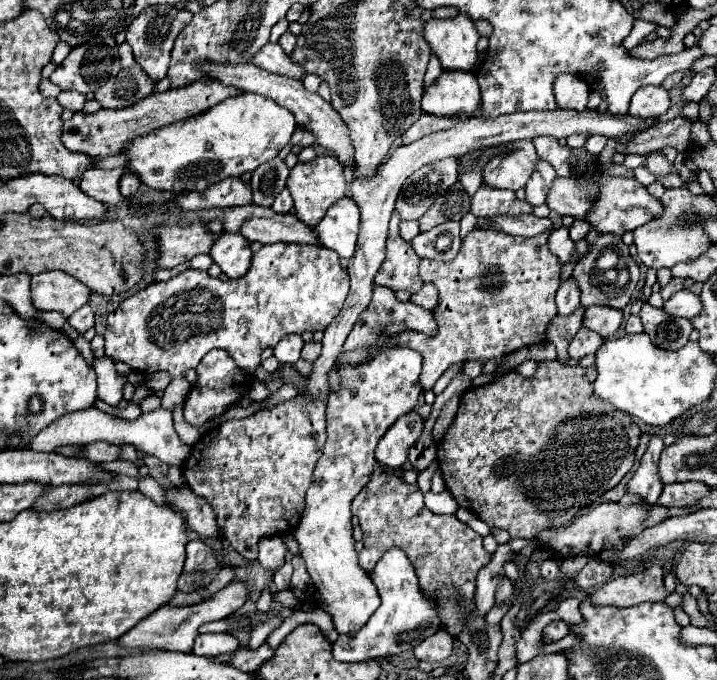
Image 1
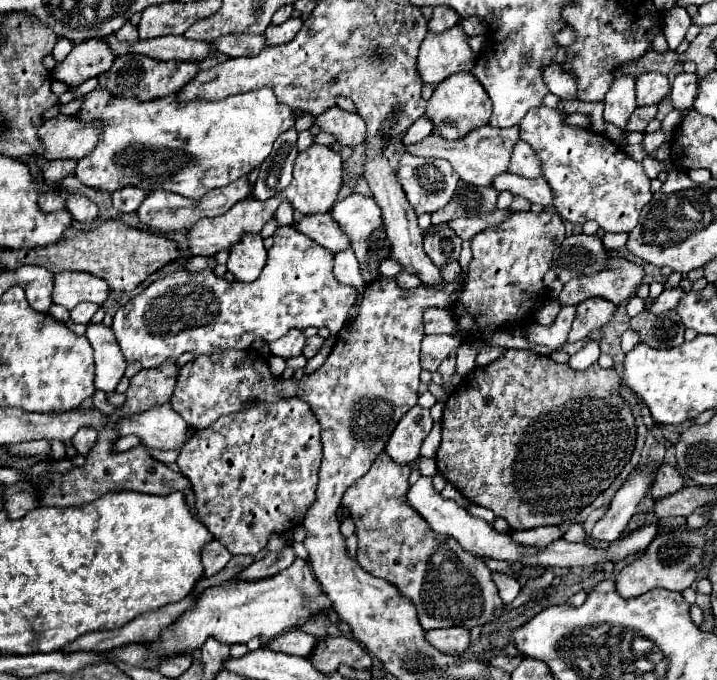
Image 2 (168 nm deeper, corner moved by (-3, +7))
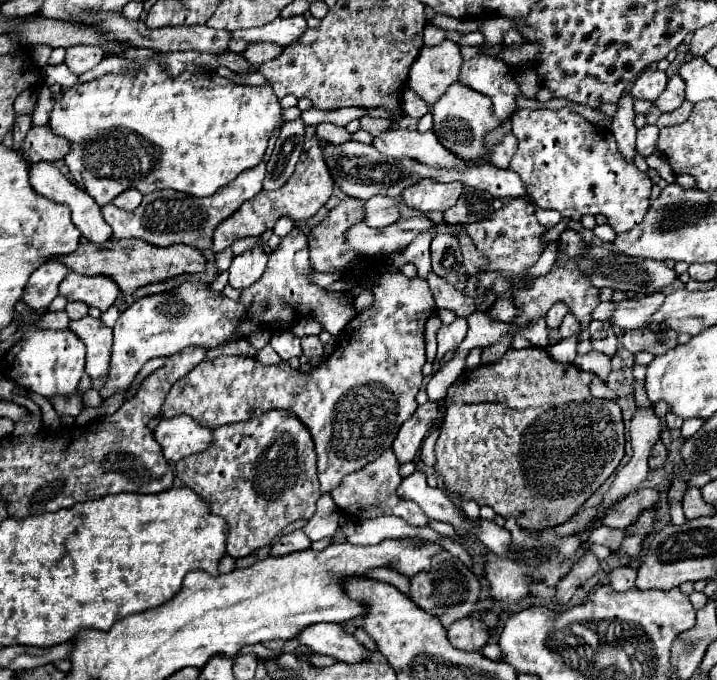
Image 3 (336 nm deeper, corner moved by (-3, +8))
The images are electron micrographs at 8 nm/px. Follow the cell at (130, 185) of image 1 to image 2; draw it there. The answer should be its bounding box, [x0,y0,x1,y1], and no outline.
[113,185,145,213]

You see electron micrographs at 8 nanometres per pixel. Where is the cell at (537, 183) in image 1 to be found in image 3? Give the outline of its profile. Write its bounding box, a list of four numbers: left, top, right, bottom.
[431,82,517,168]

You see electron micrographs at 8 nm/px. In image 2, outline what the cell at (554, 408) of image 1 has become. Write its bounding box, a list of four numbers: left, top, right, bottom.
[437,349,637,531]

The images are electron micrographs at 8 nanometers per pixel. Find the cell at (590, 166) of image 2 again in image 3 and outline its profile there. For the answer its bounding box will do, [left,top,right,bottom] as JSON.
[509,108,653,232]

